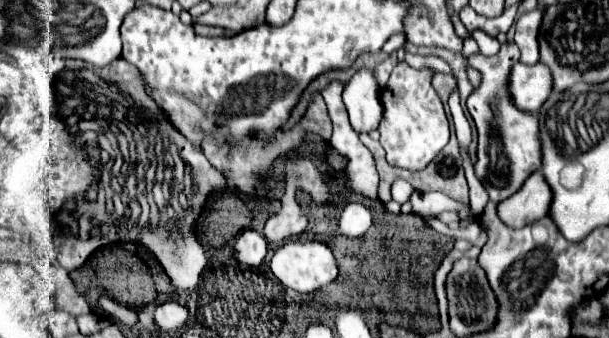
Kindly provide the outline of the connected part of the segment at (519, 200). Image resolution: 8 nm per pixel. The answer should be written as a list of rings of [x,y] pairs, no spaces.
[[[535,170],[517,194],[499,204],[499,218],[503,218],[503,222],[511,228],[523,228],[547,216],[551,200],[551,186],[543,178],[541,170]]]

